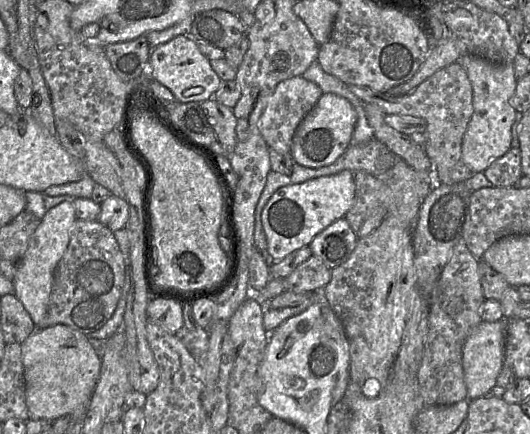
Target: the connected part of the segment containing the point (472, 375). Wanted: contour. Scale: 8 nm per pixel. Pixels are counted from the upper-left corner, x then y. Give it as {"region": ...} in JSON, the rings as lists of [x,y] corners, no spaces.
{"region":[[[486,299],[481,306],[482,321],[465,339],[462,349],[464,380],[469,402],[479,397],[495,393],[499,397],[505,392],[496,386],[496,381],[504,363],[506,319],[500,301]]]}

